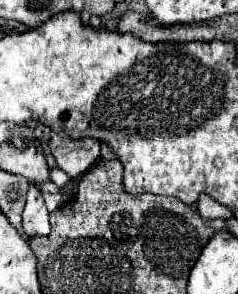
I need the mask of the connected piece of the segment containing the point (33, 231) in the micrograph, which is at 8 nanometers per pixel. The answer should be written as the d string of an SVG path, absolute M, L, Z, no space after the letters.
M33 184L29 186L29 192L27 192L27 204L25 204L21 228L27 238L49 236L49 212L45 208L39 188Z

